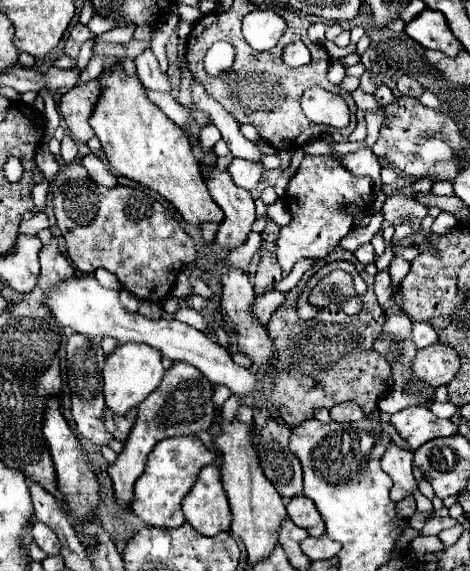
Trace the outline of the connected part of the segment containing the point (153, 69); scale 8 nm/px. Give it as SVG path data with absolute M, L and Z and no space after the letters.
M145 50L143 54L139 54L135 58L135 66L137 66L137 76L143 82L143 86L147 90L155 90L155 92L167 92L171 94L171 82L167 78L167 74L161 72L159 62L155 58L155 54L151 50Z

